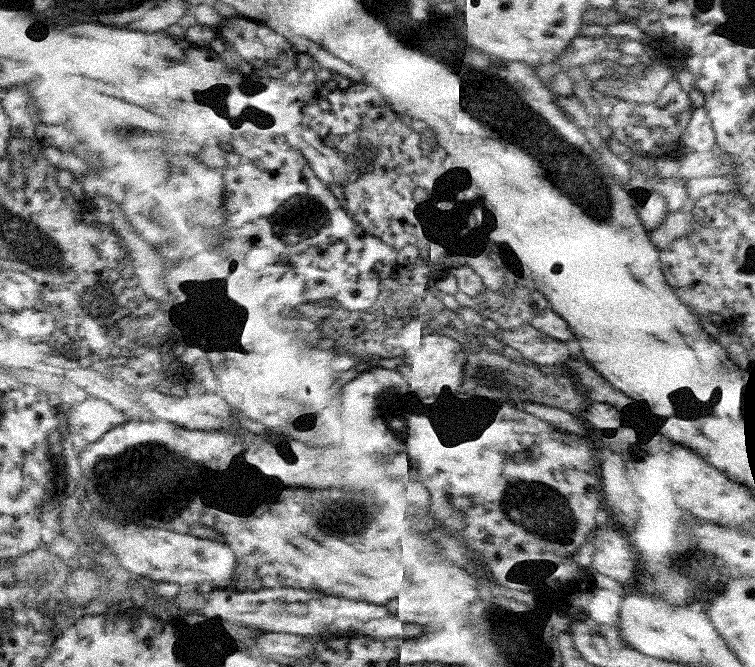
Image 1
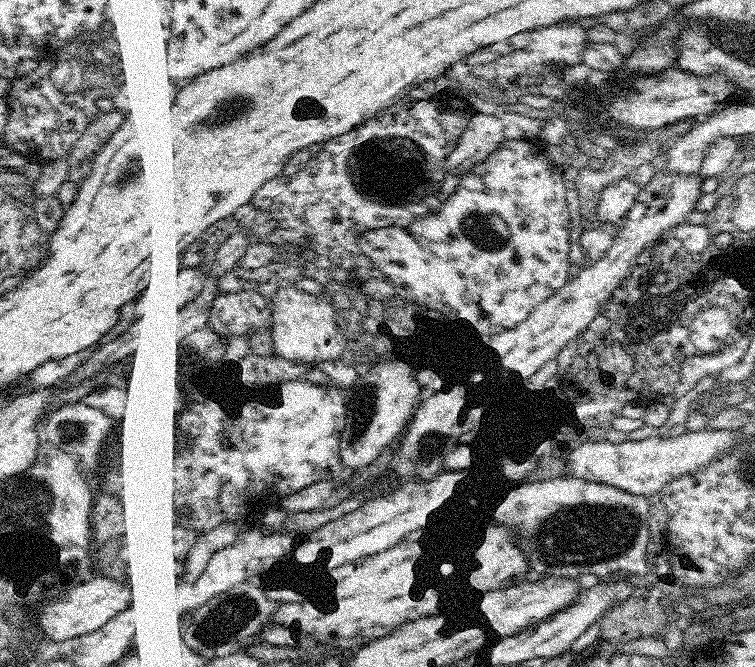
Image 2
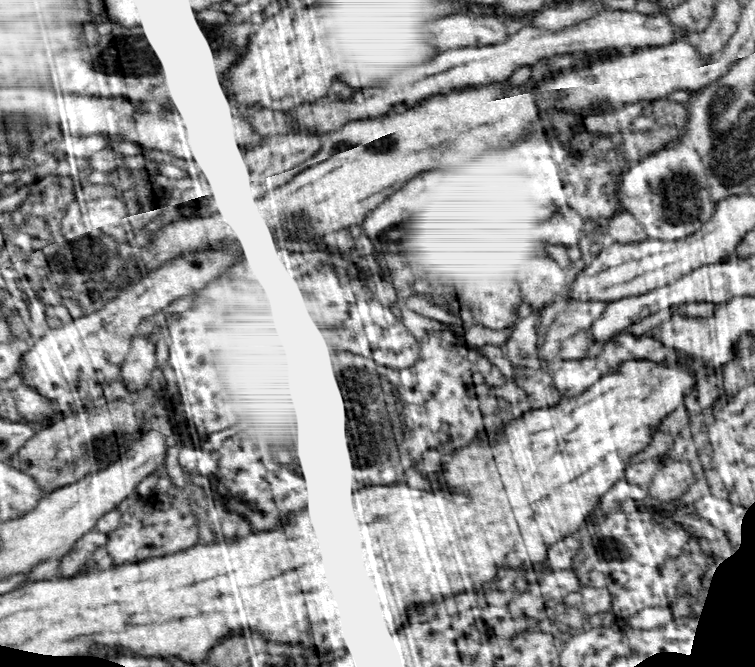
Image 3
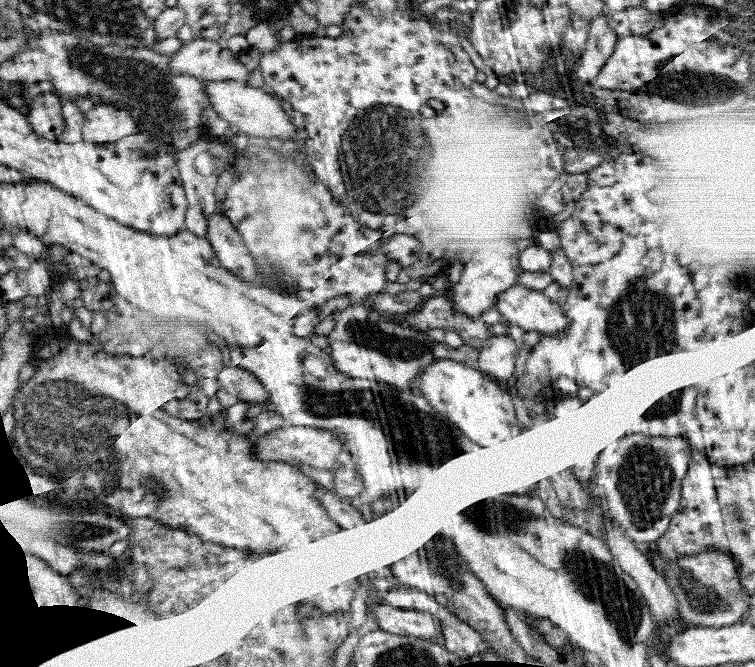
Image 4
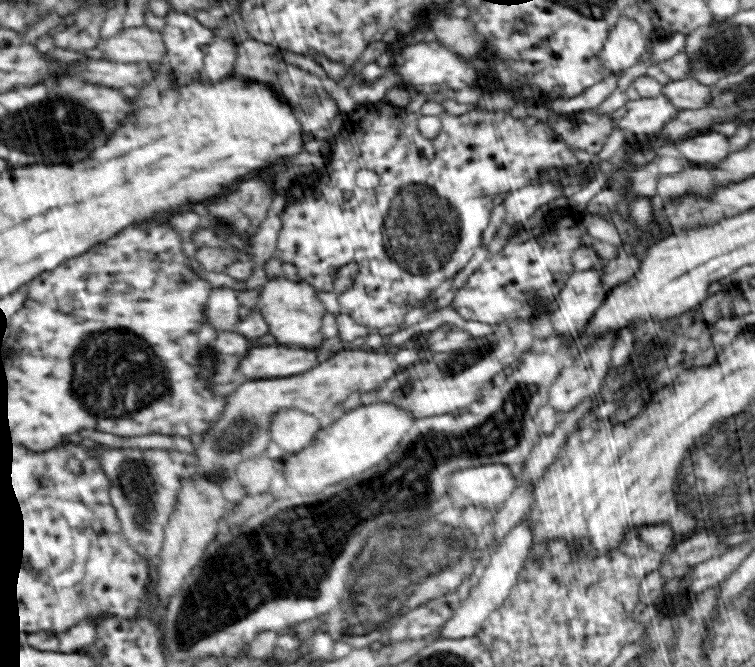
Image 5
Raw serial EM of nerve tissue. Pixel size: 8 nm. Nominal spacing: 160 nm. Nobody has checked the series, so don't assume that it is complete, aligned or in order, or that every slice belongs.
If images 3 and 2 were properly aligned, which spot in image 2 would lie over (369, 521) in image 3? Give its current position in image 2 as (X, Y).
(337, 102)

